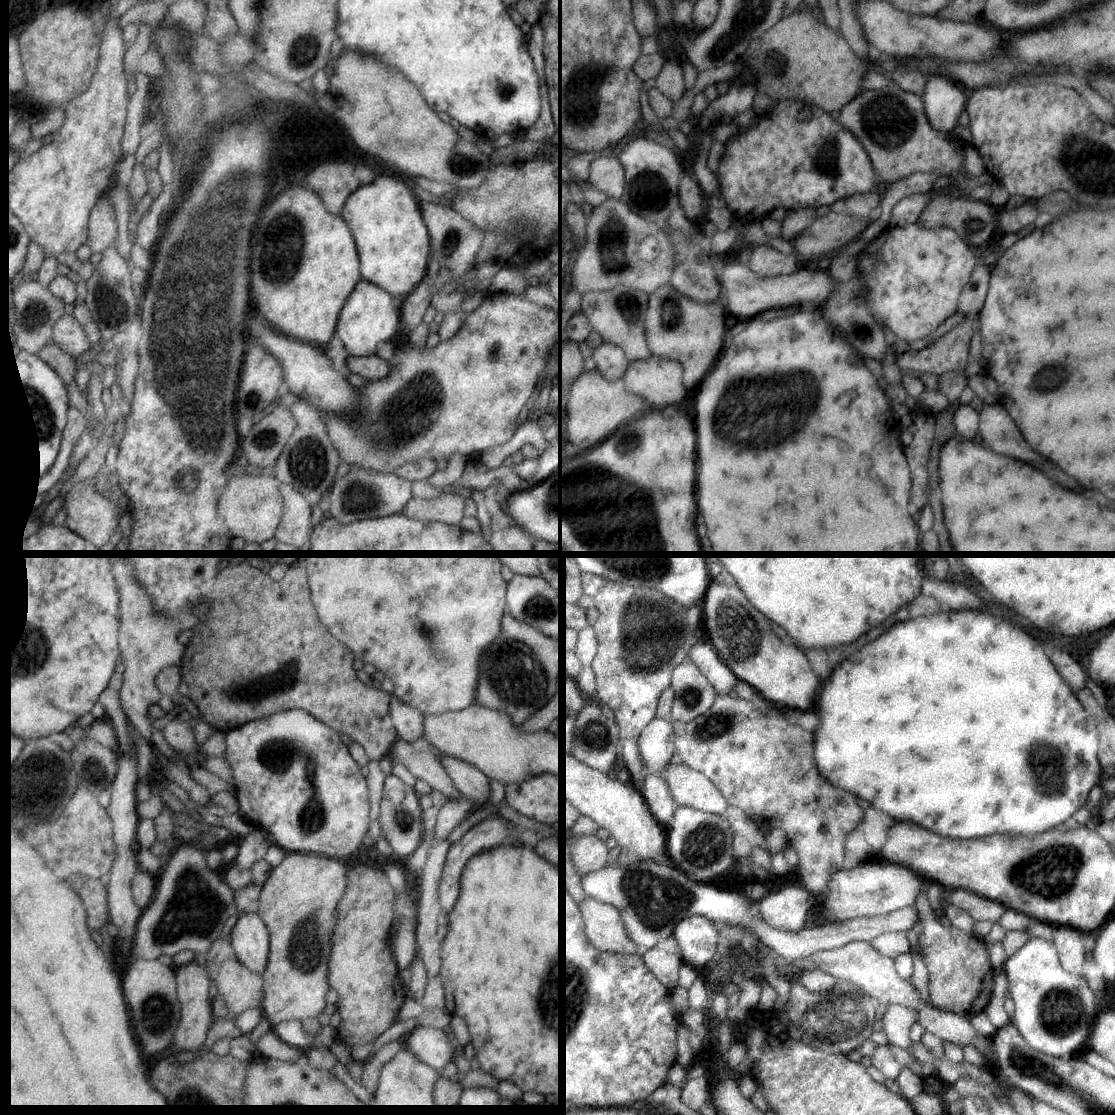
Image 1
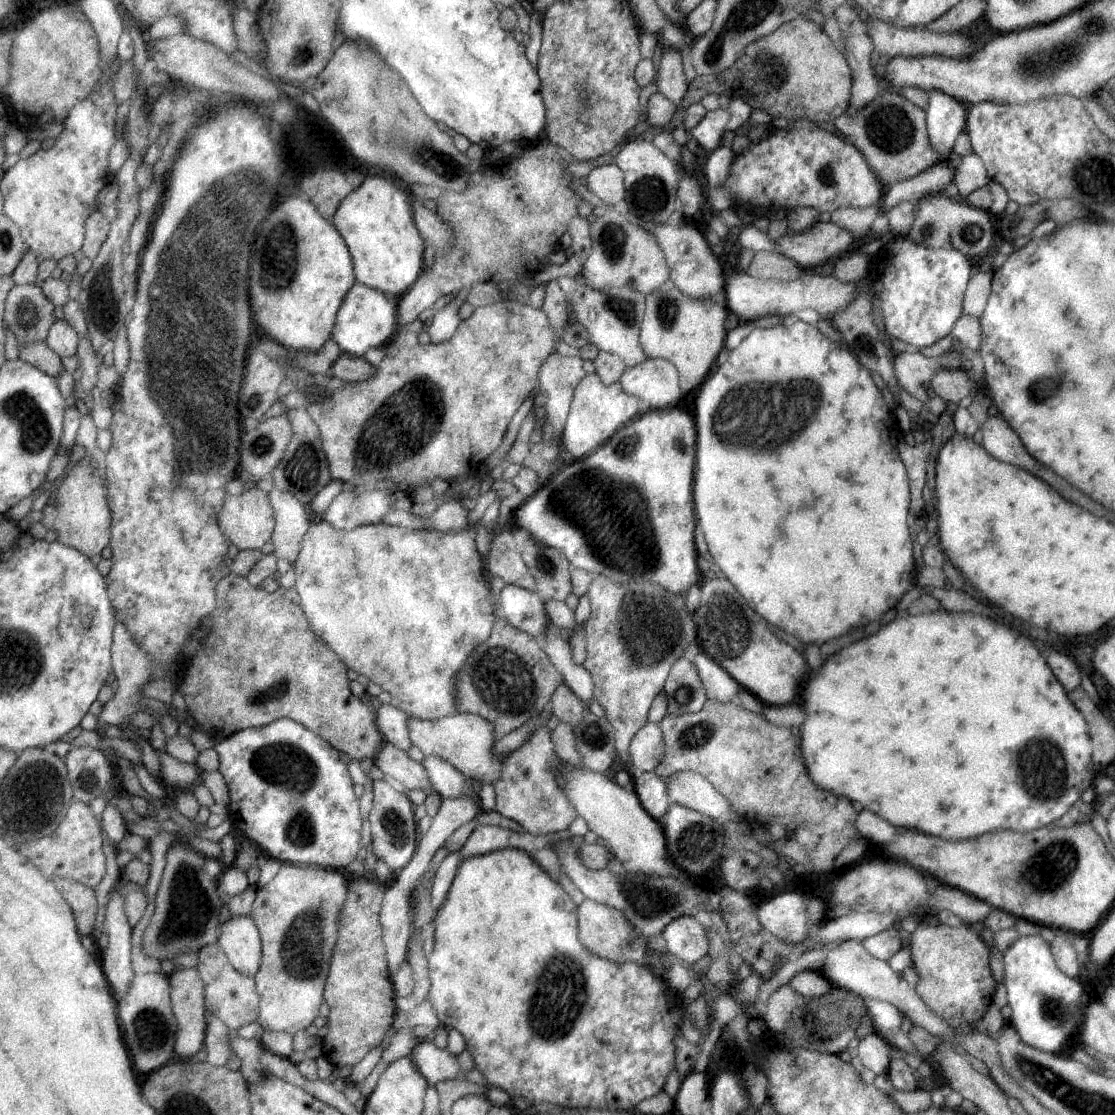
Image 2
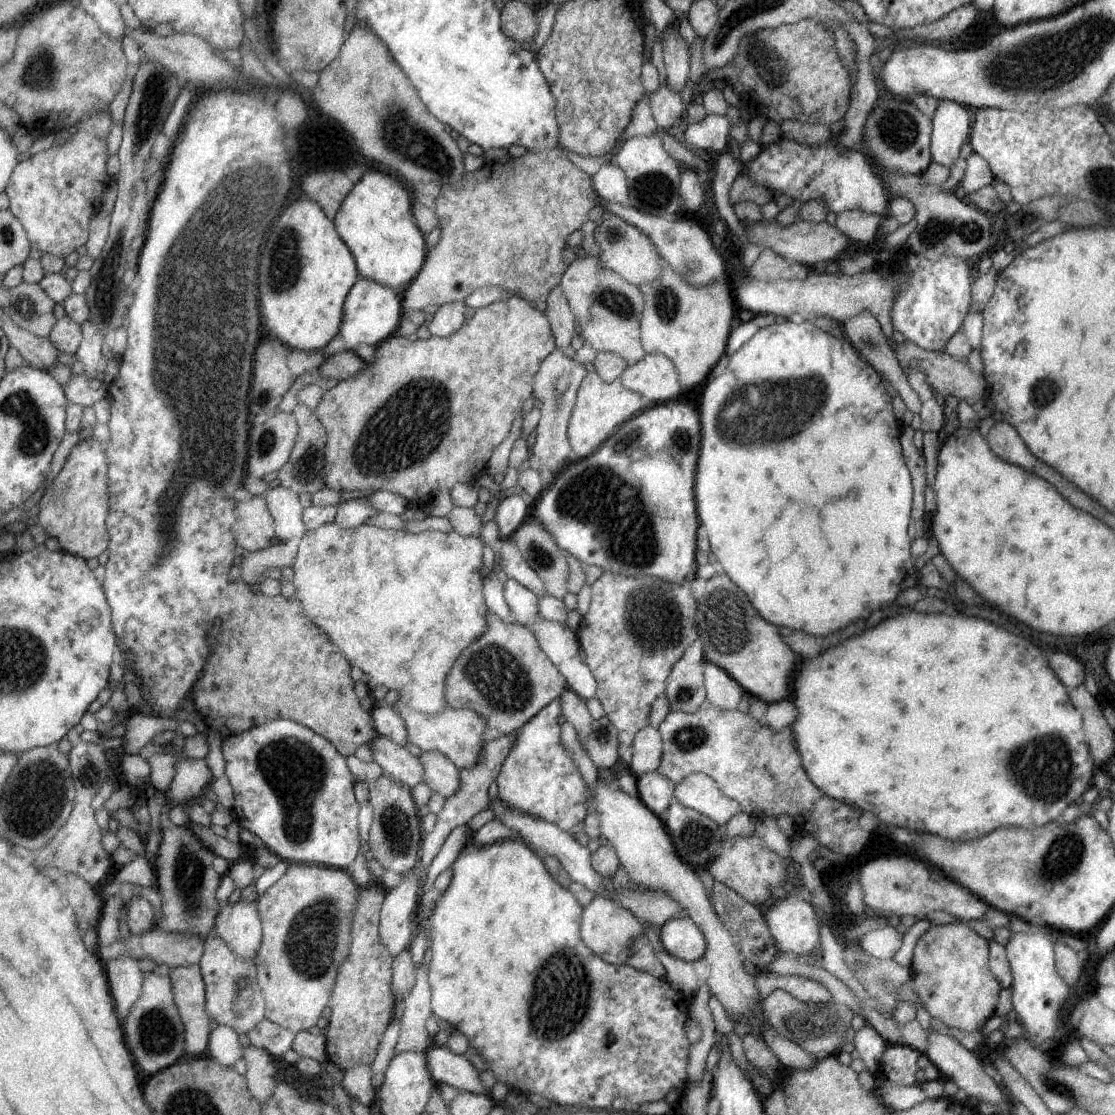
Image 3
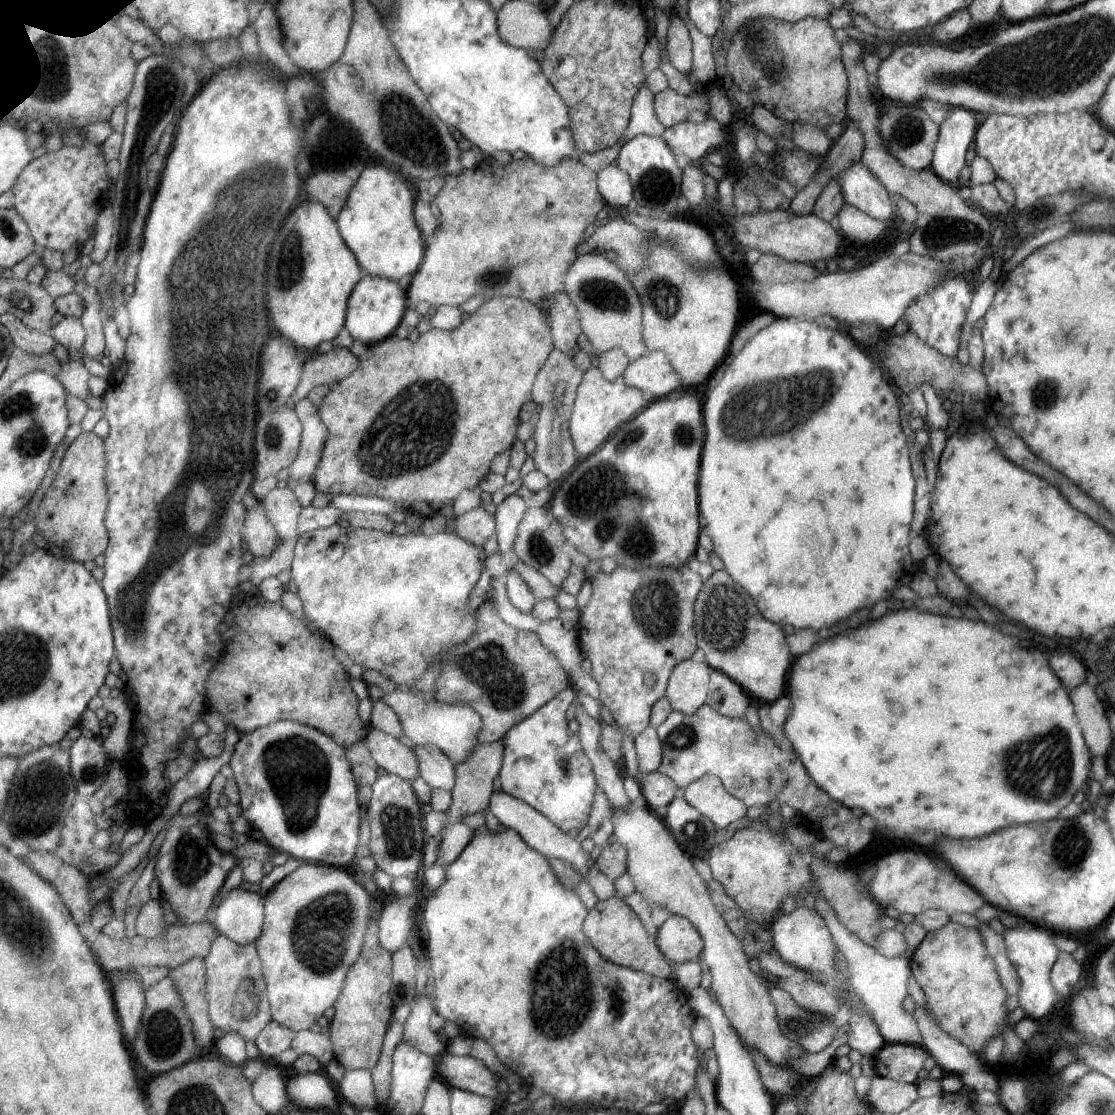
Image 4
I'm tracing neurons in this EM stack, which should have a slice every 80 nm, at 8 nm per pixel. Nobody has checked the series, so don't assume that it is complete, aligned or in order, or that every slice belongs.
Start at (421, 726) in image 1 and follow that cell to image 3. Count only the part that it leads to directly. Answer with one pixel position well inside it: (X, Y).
(389, 722)

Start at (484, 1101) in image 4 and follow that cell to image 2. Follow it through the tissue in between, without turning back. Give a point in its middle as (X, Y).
(471, 1112)

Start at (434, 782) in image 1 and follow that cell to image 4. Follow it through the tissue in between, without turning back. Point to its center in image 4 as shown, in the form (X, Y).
(386, 751)

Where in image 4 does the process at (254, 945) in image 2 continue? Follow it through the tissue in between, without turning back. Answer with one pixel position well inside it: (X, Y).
(241, 915)

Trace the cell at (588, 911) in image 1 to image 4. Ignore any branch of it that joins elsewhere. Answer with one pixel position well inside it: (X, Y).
(615, 931)

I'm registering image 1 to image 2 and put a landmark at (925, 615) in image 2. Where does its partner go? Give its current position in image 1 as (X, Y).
(933, 615)

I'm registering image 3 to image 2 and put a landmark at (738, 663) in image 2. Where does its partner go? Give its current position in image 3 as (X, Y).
(738, 663)

